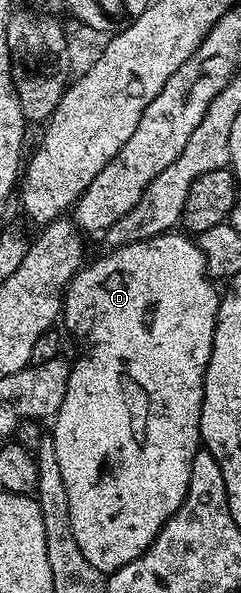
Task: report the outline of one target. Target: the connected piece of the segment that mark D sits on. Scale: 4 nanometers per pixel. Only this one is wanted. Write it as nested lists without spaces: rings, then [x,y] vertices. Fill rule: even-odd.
[[[182,231],[162,232],[148,240],[138,240],[132,244],[123,244],[120,248],[111,248],[108,253],[108,256],[103,256],[92,264],[90,261],[80,268],[67,286],[61,320],[62,323],[67,323],[68,330],[79,339],[83,353],[71,364],[69,390],[65,390],[65,402],[61,402],[61,410],[53,418],[55,429],[50,429],[49,432],[55,439],[57,466],[61,466],[61,478],[65,478],[65,494],[69,494],[69,522],[73,526],[73,538],[77,538],[77,546],[81,546],[81,554],[85,554],[85,559],[104,574],[116,572],[121,566],[136,560],[159,537],[159,531],[181,507],[189,490],[193,458],[201,451],[199,423],[203,405],[203,383],[211,357],[215,319],[221,299],[220,293],[215,293],[216,285],[207,274],[205,258],[198,243]]]

